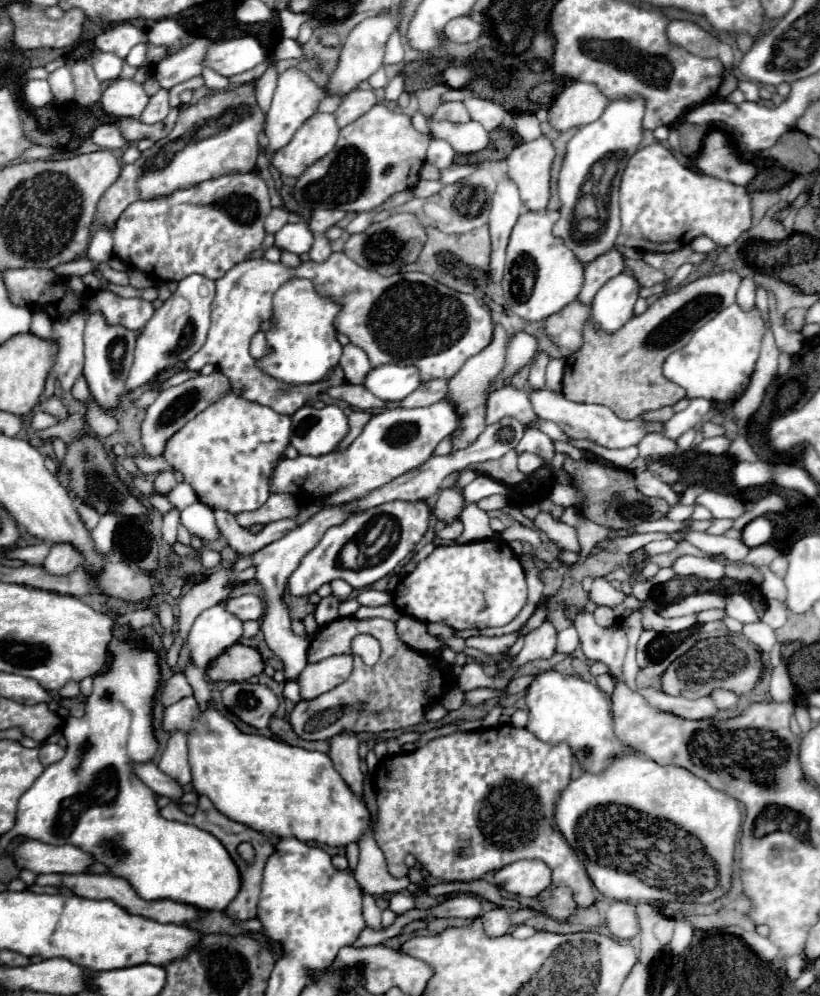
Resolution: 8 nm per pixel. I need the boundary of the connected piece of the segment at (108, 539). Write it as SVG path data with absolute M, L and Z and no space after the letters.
M104 514L96 526L96 550L102 556L108 556L114 550L114 530L118 526L120 516Z

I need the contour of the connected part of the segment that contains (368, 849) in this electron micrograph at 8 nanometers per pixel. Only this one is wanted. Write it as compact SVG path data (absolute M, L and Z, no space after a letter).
M368 828L364 832L358 846L360 846L360 862L354 870L354 876L364 892L368 892L372 896L384 896L384 894L388 896L388 894L404 890L410 884L410 880L406 876L394 878L388 872L386 858L374 840L372 828Z

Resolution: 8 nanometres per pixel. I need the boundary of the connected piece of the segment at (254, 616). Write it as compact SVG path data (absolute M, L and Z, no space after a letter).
M252 594L228 598L224 602L224 606L226 606L226 610L230 610L230 614L234 614L236 618L242 618L242 620L260 620L264 614L262 598L252 596Z

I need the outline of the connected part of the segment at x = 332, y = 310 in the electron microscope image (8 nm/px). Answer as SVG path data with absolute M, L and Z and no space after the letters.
M292 278L274 294L274 310L270 318L272 328L266 330L270 352L256 360L256 366L264 374L290 386L328 380L330 372L340 366L342 358L342 344L338 342L338 330L334 326L340 310L342 306L334 302L334 298L318 294L314 282Z

